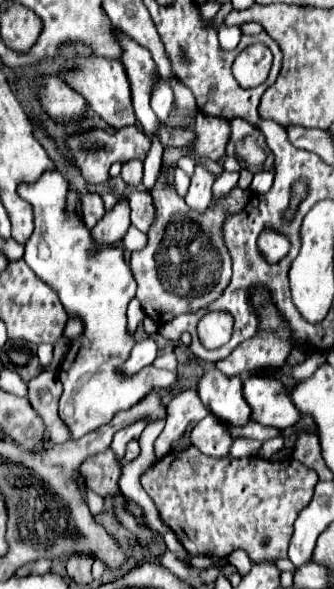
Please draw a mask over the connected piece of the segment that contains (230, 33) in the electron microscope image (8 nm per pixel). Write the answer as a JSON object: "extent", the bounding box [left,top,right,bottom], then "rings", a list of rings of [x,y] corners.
{"extent":[219,23,241,49],"rings":[[[225,23],[219,27],[219,43],[221,43],[221,47],[223,49],[235,49],[237,47],[237,43],[239,43],[239,39],[241,39],[241,27],[239,25],[235,25],[235,27],[227,27]]]}

